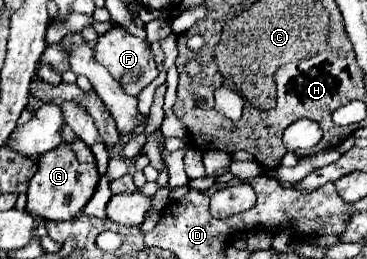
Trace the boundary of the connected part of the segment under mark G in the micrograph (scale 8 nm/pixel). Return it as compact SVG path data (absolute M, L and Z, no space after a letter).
M72 140L72 144L62 142L52 152L46 152L38 158L38 170L32 176L28 184L28 204L26 212L32 216L42 216L46 220L72 220L92 198L96 186L98 186L98 170L92 150L80 140Z

